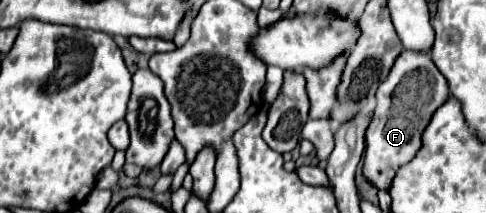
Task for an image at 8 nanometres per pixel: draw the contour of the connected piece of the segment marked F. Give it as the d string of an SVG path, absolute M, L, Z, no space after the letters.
M402 51L396 59L388 79L376 91L376 111L374 121L366 131L366 153L362 175L376 189L388 191L396 171L414 159L416 151L422 147L422 133L428 127L434 111L450 97L448 81L434 65L428 53Z

